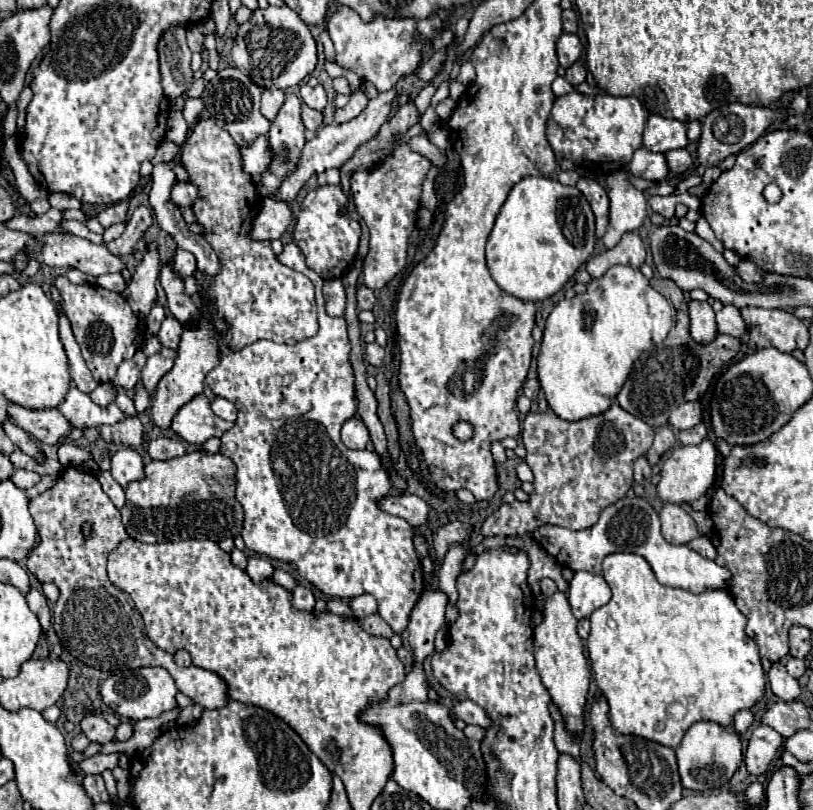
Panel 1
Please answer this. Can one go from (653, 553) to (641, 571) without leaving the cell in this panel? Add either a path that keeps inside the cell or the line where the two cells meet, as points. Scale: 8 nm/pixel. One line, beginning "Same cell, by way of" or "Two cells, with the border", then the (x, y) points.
Two cells, with the border (602, 574), (603, 560), (609, 554), (619, 552), (638, 554), (647, 560), (655, 573), (655, 578), (661, 584), (673, 588), (684, 588), (693, 592)

